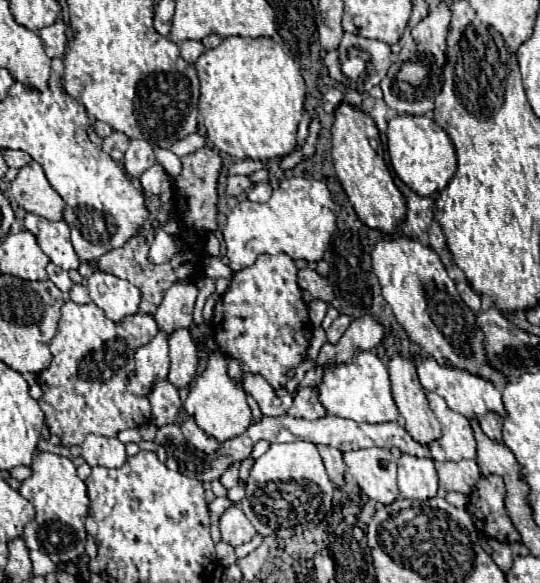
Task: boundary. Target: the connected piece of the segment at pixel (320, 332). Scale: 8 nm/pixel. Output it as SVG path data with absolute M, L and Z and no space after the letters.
M322 327L313 329L312 339L307 351L307 356L314 362L319 354L321 347L327 342L325 330Z

